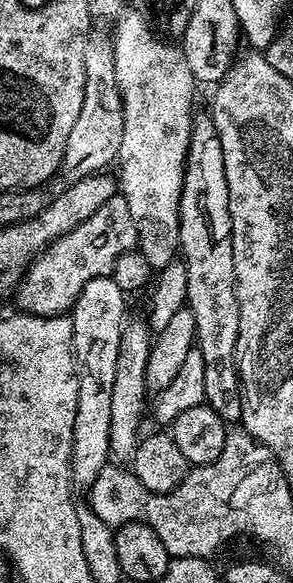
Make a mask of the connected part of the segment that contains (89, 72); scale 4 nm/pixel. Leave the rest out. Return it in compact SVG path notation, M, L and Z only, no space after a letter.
M95 36L91 40L90 44L86 45L84 49L84 107L80 107L80 116L76 119L75 126L72 127L72 135L68 135L68 147L64 153L64 159L62 160L62 167L60 170L60 177L63 177L63 182L73 183L84 179L85 177L90 177L93 173L101 173L107 167L106 165L113 166L115 164L118 152L120 151L120 139L124 139L124 111L122 110L122 96L120 95L120 87L116 81L116 59L114 58L114 47L109 36L98 37Z

